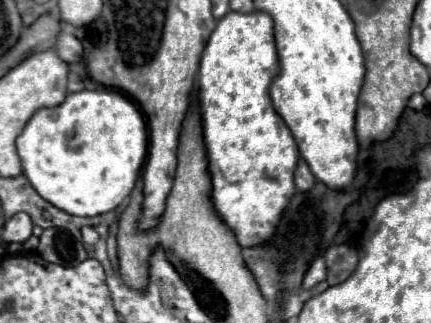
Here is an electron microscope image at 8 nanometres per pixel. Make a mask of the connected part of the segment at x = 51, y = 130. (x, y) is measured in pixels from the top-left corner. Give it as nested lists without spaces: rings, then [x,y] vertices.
[[[81,90],[67,94],[59,106],[37,110],[17,138],[17,154],[23,174],[43,200],[73,216],[99,216],[129,198],[147,156],[147,130],[141,112],[121,92]]]

